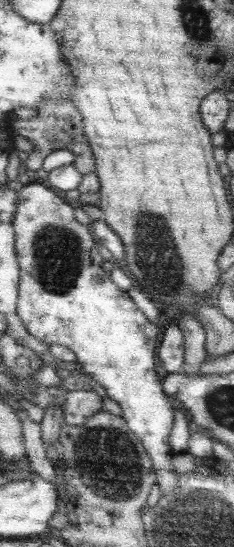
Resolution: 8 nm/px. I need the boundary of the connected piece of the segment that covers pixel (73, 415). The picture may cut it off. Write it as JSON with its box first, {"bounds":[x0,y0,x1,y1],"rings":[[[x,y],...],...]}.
{"bounds":[64,390,104,426],"rings":[[[76,390],[64,394],[64,414],[66,424],[82,426],[92,416],[104,412],[104,400],[100,394],[92,390]]]}

